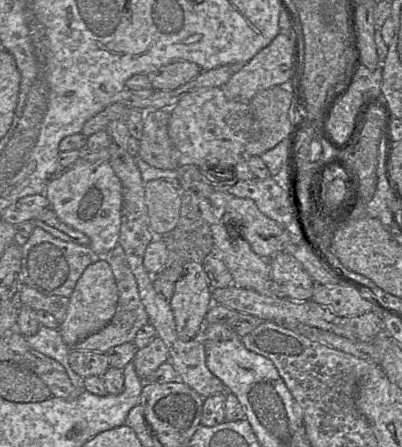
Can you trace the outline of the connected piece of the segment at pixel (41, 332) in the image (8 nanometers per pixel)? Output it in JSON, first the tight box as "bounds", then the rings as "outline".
{"bounds":[25,325,84,388],"outline":[[[40,325],[36,334],[25,338],[27,344],[32,349],[59,362],[64,367],[69,379],[75,387],[83,388],[84,378],[71,369],[68,362],[70,349],[63,341],[58,329]]]}

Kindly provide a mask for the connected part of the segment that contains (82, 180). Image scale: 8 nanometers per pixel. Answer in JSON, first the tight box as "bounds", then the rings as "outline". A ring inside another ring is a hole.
{"bounds":[44,157,122,256],"outline":[[[80,157],[48,183],[44,195],[50,208],[63,223],[90,238],[89,247],[99,256],[104,256],[118,244],[122,187],[109,161],[93,164]]]}

